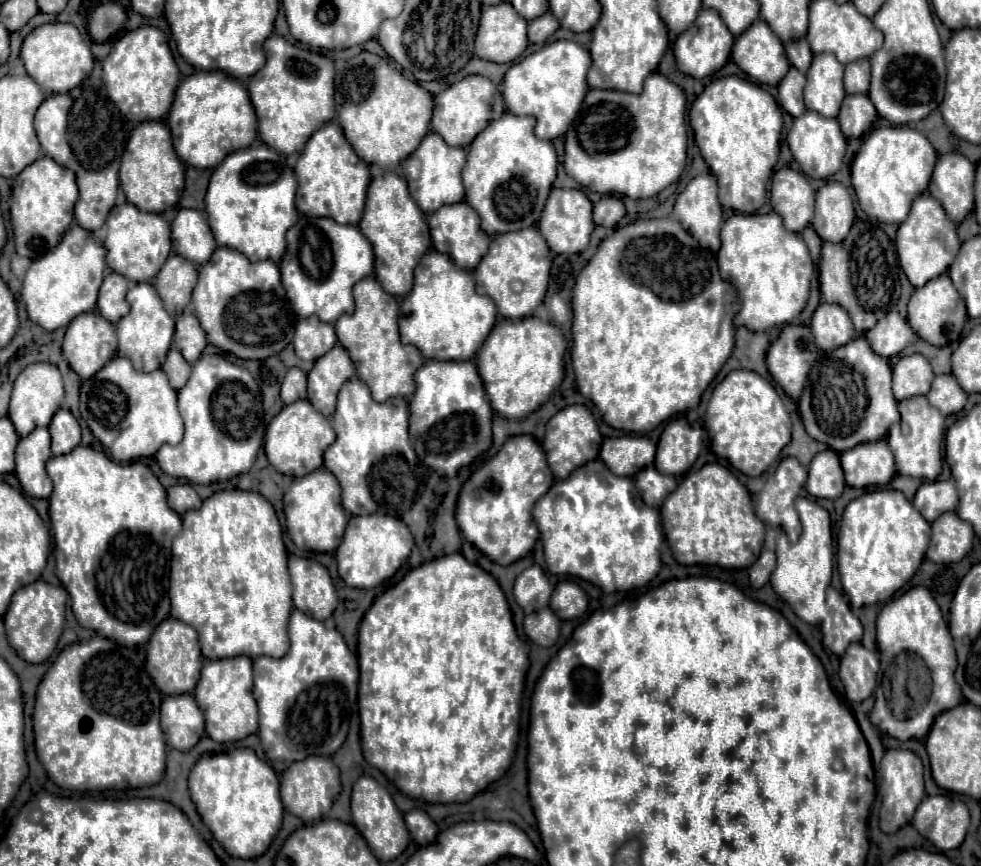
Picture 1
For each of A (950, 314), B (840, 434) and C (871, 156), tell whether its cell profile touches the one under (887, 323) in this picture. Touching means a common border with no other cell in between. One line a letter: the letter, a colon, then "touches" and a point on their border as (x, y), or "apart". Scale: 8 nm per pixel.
A: touches (912, 328)
B: touches (872, 350)
C: apart

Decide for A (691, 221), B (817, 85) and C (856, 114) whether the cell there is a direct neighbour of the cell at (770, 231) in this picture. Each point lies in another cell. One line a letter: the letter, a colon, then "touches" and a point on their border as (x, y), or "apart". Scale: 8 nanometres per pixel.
A: touches (719, 237)
B: apart
C: apart

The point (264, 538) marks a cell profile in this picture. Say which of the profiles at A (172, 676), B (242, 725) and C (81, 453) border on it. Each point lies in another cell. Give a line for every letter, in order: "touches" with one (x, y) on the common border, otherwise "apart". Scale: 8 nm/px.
A: touches (195, 630)
B: touches (231, 657)
C: touches (170, 563)

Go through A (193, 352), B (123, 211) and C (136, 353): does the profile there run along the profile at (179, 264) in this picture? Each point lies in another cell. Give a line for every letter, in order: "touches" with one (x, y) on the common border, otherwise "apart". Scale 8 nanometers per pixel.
A: touches (182, 312)
B: touches (161, 265)
C: touches (161, 300)

